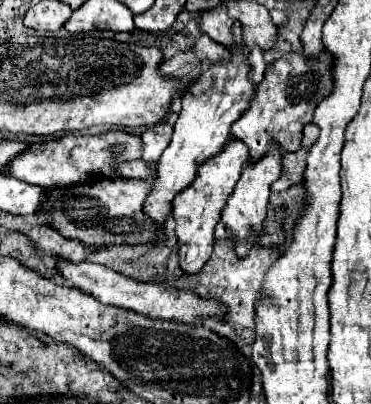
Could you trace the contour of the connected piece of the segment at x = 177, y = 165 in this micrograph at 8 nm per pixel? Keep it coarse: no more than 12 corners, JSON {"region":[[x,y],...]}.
{"region":[[241,26],[231,58],[183,96],[143,212],[173,198],[219,154],[255,92]]}

